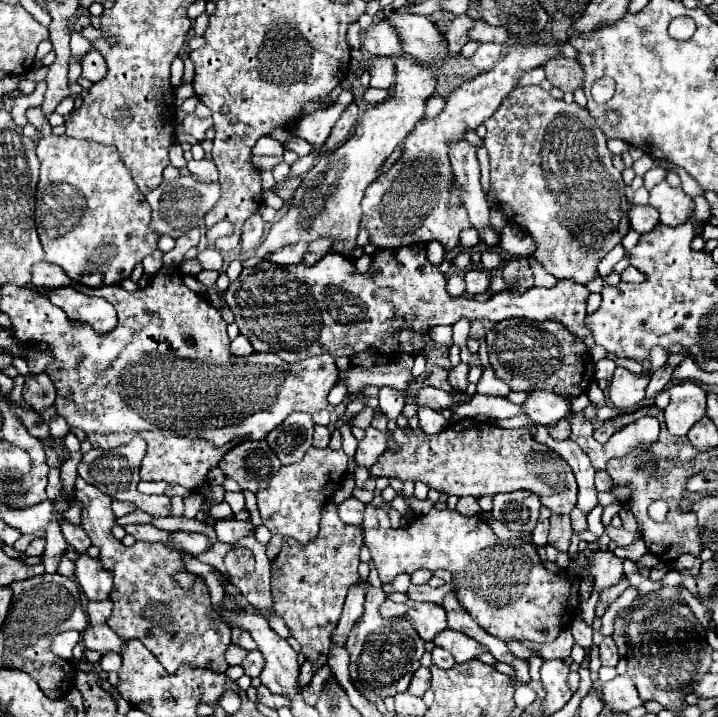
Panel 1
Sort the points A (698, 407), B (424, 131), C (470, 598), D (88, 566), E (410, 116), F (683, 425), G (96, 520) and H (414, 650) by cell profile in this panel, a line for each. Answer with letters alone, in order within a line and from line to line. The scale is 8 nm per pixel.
A F
B
C
D
E
G
H

